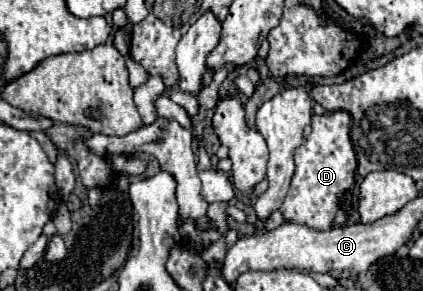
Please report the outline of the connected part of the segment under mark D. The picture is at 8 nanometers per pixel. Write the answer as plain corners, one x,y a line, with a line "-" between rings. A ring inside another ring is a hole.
344,110
312,116
312,134
294,154
296,172
280,208
288,222
306,224
316,230
332,228
340,200
354,184
356,154
350,140
350,122
352,118

